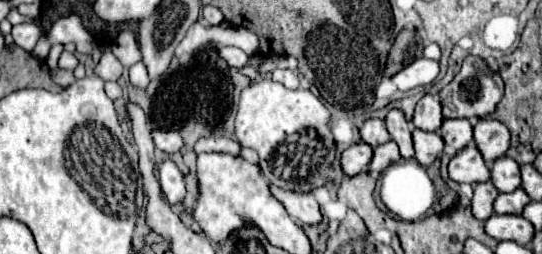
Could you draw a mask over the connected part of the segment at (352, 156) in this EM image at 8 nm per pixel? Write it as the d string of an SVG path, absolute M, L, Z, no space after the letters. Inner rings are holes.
M355 143L355 145L351 145L349 149L343 151L341 169L343 169L345 175L353 177L369 165L371 157L373 157L373 149L367 143Z

